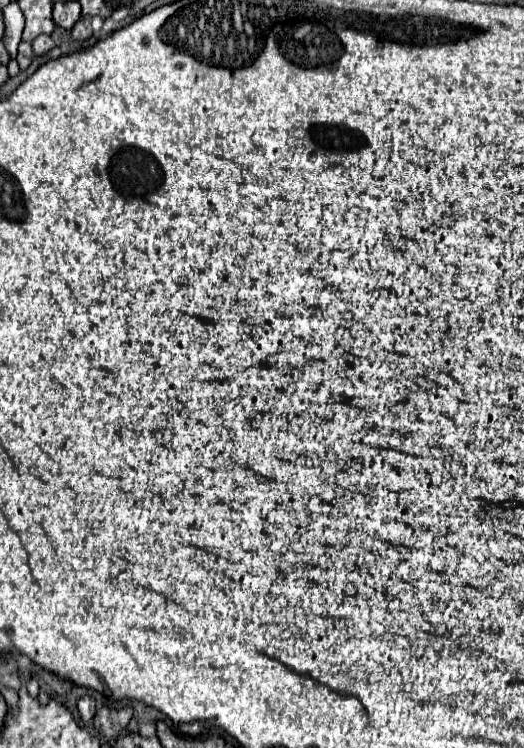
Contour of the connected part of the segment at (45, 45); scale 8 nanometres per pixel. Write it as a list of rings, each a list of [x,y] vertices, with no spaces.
[[[39,36],[39,38],[35,38],[35,42],[33,42],[33,52],[35,52],[35,56],[43,56],[43,54],[47,54],[47,52],[53,50],[53,48],[55,48],[55,44],[53,44],[51,36]]]

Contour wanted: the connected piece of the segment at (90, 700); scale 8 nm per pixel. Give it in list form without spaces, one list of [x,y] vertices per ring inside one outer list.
[[[83,696],[83,698],[79,698],[77,708],[79,708],[81,720],[83,720],[85,724],[91,722],[93,716],[95,716],[95,698],[93,698],[93,696]]]

